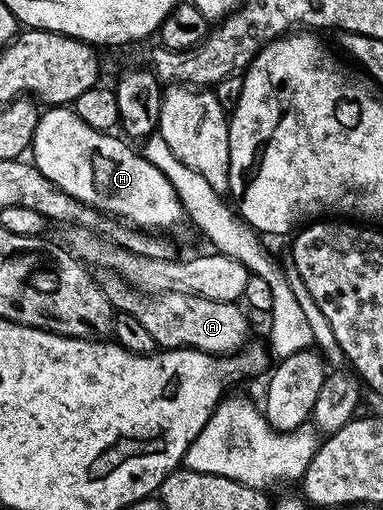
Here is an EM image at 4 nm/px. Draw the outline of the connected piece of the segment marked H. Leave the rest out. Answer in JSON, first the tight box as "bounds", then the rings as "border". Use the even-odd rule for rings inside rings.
{"bounds":[29,106,184,230],"border":[[[51,106],[39,117],[37,130],[31,139],[29,156],[35,168],[41,170],[41,174],[45,174],[49,182],[61,186],[65,194],[93,206],[112,218],[118,218],[132,228],[163,230],[159,228],[175,228],[179,223],[184,223],[183,203],[172,191],[170,182],[164,179],[157,166],[149,162],[144,155],[136,149],[135,153],[126,139],[120,139],[111,132],[93,130],[93,126],[81,122],[81,118],[77,118],[77,114],[70,107]]]}

